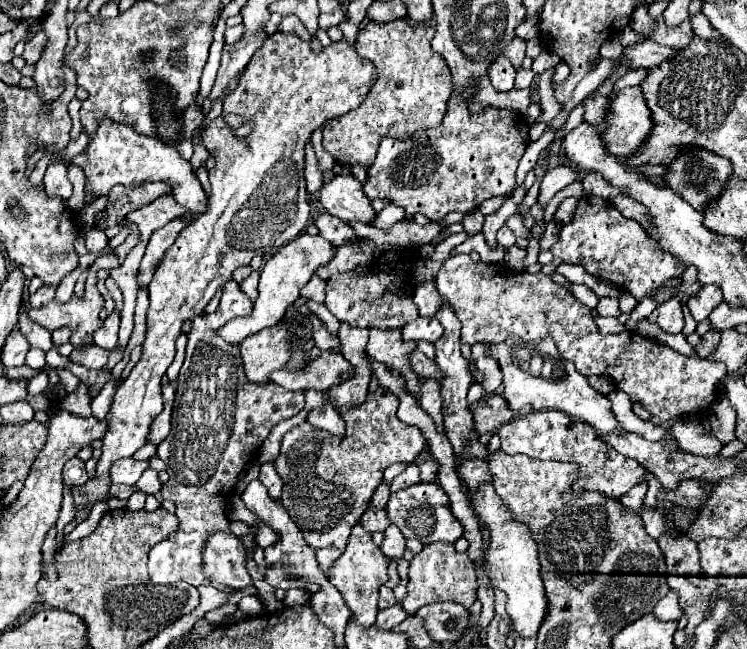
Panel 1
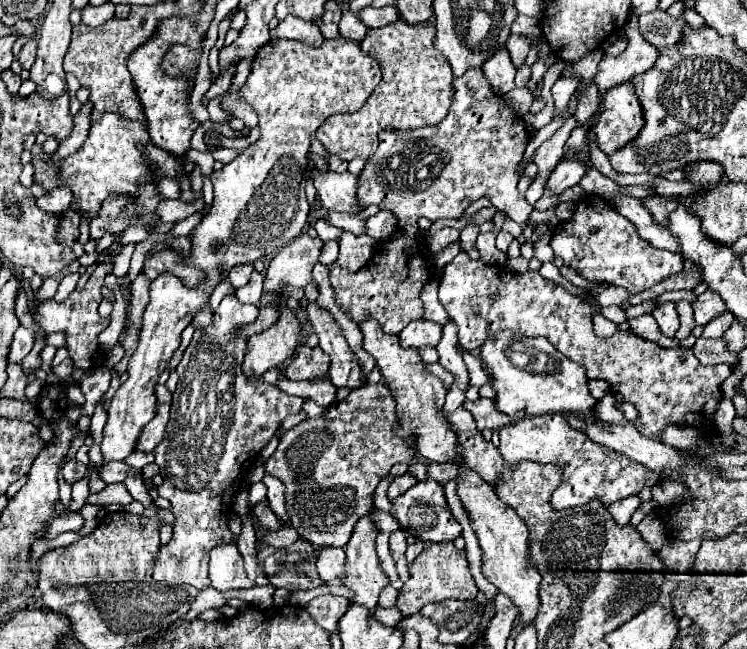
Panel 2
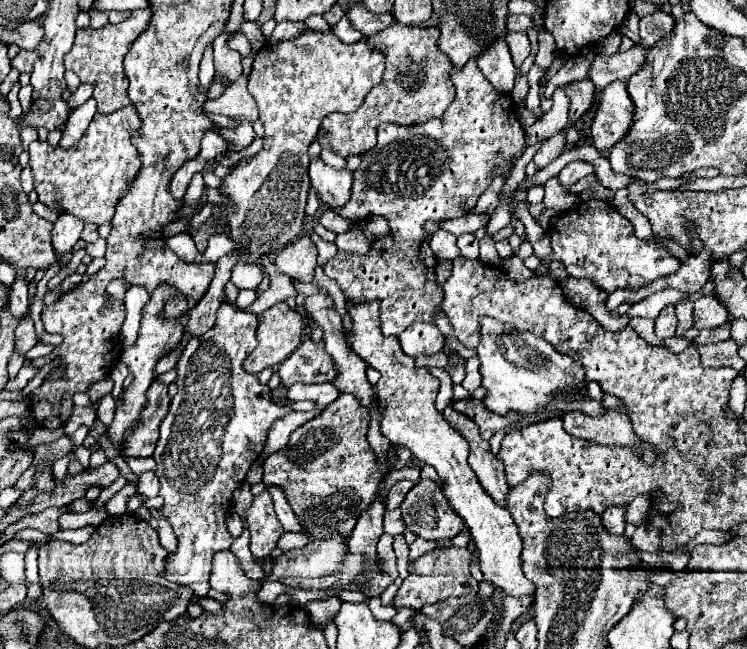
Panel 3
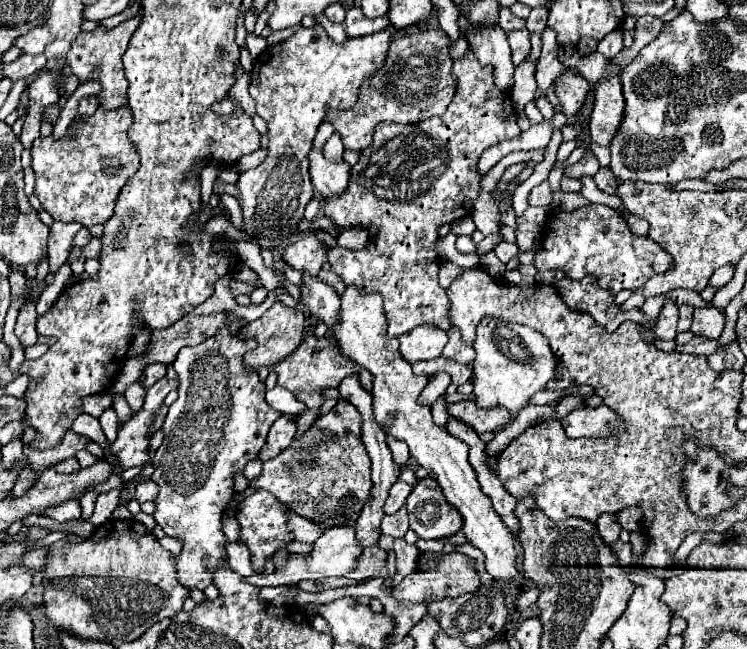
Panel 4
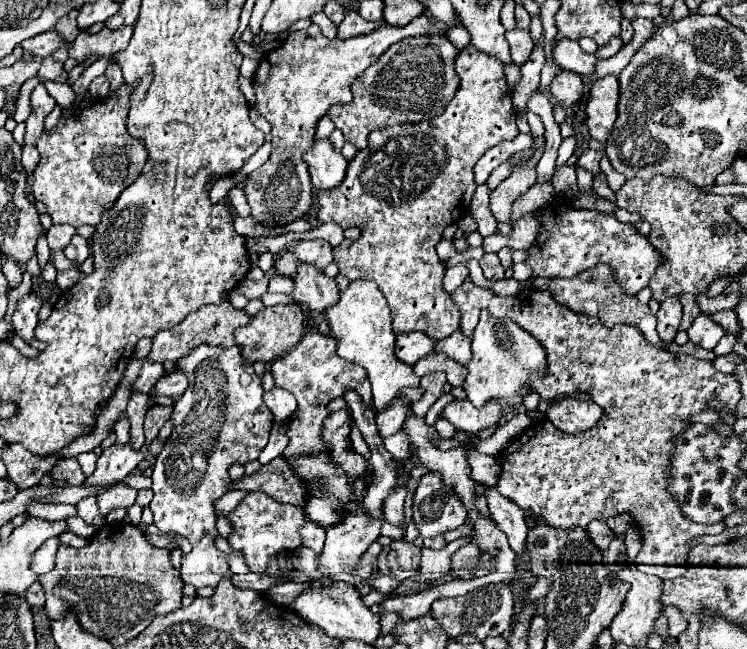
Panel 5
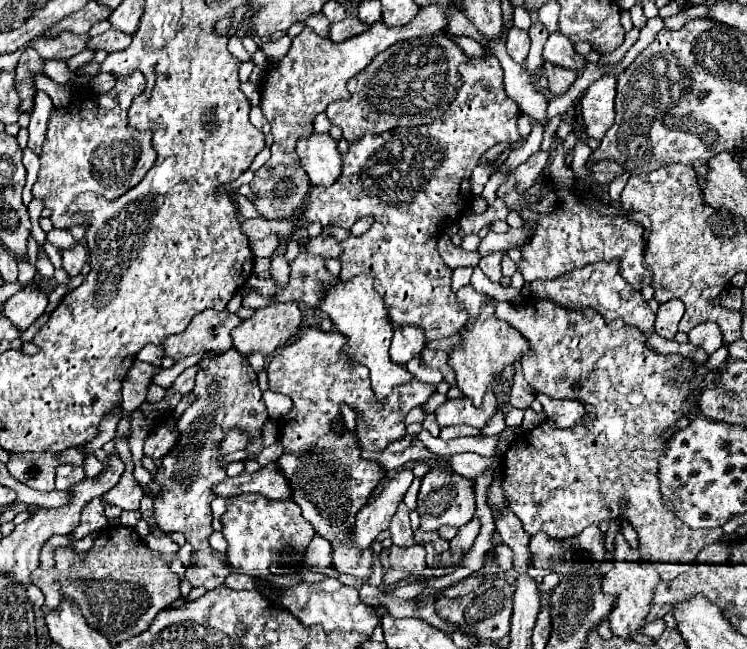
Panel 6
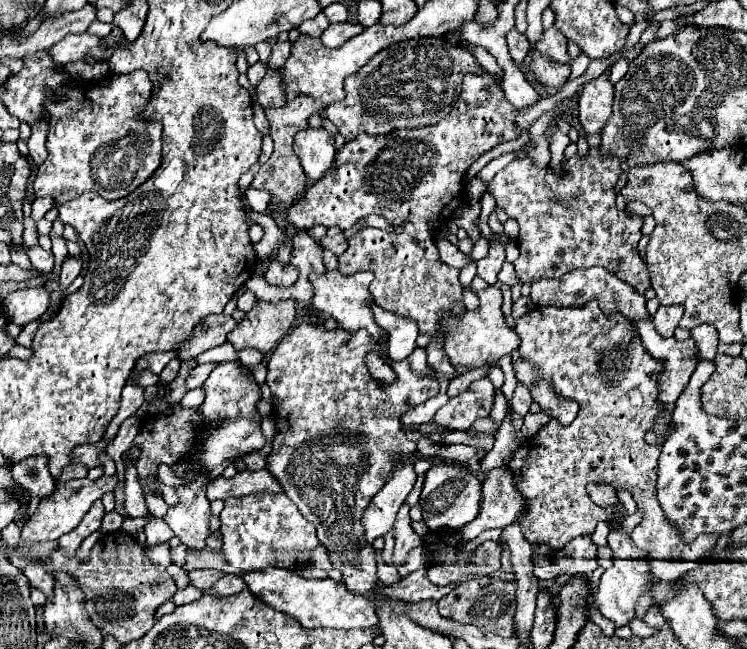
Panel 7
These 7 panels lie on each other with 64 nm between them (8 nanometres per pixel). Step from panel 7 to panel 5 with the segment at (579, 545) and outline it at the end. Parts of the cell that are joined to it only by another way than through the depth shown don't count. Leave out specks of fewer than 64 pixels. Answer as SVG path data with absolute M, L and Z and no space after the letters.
M594 520L594 522L590 522L586 528L588 528L588 534L592 536L594 544L596 544L598 548L602 548L602 550L606 550L608 544L616 538L616 532L614 532L606 522L602 522L602 520Z

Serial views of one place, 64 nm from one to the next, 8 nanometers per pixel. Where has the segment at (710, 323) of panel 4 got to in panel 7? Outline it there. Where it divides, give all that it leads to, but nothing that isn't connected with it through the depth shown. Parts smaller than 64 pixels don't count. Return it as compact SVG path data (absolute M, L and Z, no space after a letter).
M702 324L690 330L696 348L700 350L700 360L712 360L718 354L718 332L712 324Z

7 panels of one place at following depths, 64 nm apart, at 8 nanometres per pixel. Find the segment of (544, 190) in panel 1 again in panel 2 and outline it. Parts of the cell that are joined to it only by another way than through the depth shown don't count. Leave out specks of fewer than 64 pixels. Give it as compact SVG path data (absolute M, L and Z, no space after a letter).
M562 160L562 162L550 172L550 178L548 178L548 182L546 182L546 188L548 188L552 194L560 194L560 192L564 192L566 188L578 184L580 178L584 176L584 172L586 172L584 162L580 162L580 160Z

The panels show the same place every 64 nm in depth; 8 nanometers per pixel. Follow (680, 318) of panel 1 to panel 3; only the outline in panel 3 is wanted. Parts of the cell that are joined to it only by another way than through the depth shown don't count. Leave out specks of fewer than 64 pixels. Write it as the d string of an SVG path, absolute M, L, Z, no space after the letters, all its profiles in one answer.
M666 306L658 318L656 318L656 336L666 340L666 338L672 338L674 332L676 332L676 326L678 326L678 320L676 320L676 314L674 314L674 306Z

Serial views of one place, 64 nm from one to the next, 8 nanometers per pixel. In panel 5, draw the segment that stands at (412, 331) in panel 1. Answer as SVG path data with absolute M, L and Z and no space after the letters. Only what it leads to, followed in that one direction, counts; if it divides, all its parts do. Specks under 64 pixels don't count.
M404 332L396 336L396 356L406 364L416 364L420 358L436 352L436 344L440 340L432 340L424 336L424 332Z

